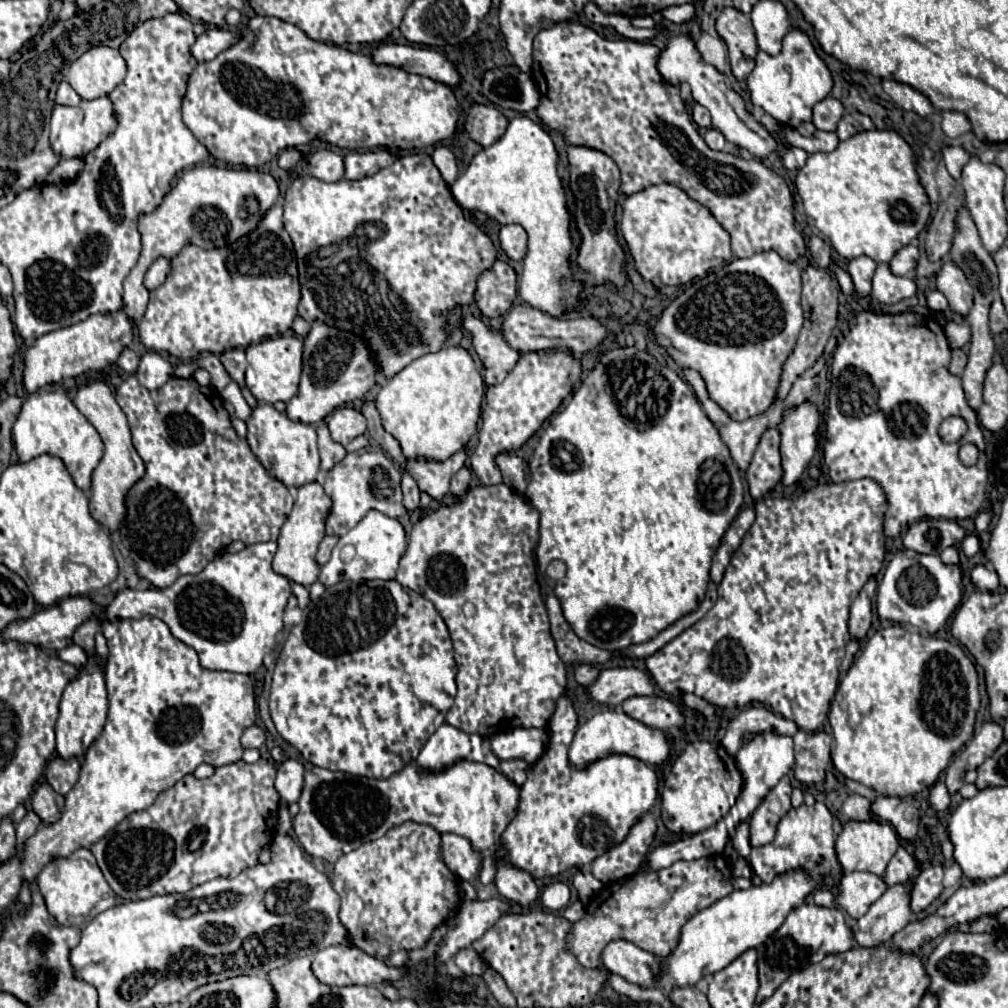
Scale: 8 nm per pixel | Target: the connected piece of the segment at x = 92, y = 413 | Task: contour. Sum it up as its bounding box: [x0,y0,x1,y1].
[74,382,146,532]

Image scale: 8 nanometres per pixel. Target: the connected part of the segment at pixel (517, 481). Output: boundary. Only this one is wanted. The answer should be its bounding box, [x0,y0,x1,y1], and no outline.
[496,454,526,494]

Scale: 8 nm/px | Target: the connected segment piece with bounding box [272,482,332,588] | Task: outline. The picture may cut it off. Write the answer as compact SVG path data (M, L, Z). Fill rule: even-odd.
M308 482L296 490L296 500L292 506L292 512L288 514L286 522L280 528L278 534L278 552L272 560L272 568L286 576L288 580L294 580L306 588L310 588L312 582L316 582L316 574L320 574L320 566L316 566L316 550L320 540L324 538L324 522L330 512L332 500L326 496L324 488L318 482Z

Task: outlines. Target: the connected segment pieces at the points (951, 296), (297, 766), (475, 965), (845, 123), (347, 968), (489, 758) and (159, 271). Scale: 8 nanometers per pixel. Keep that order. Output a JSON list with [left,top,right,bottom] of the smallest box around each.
[[936,260,972,316],[276,760,304,804],[454,948,486,974],[836,112,874,140],[312,944,406,986],[416,724,498,772],[144,258,168,288]]

